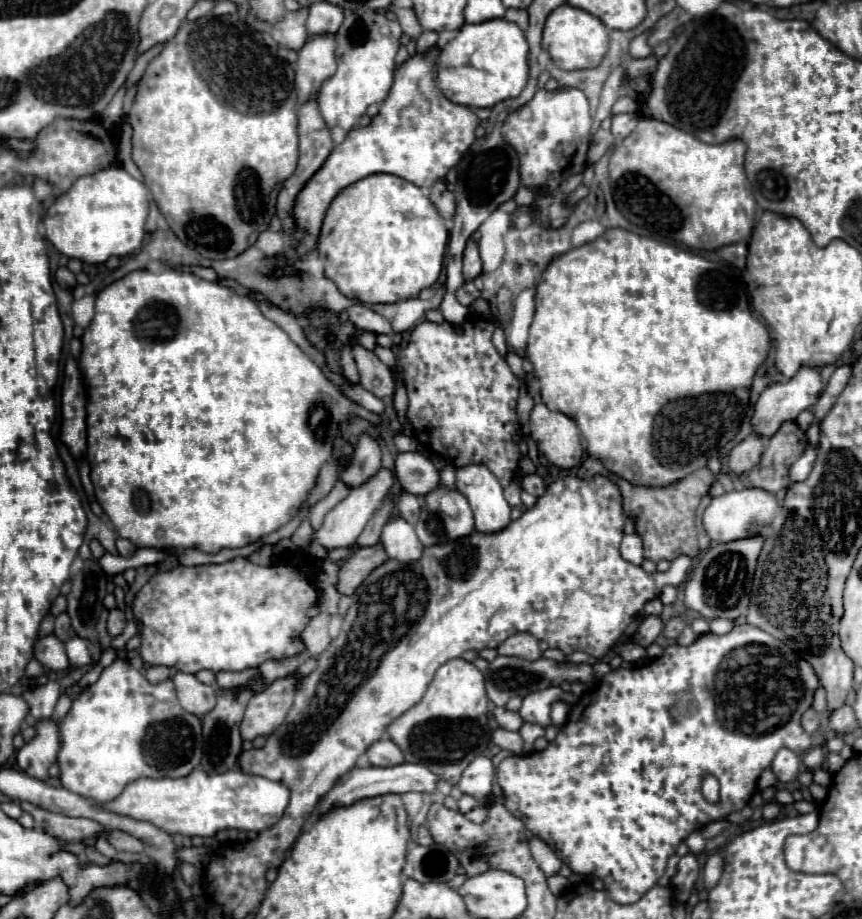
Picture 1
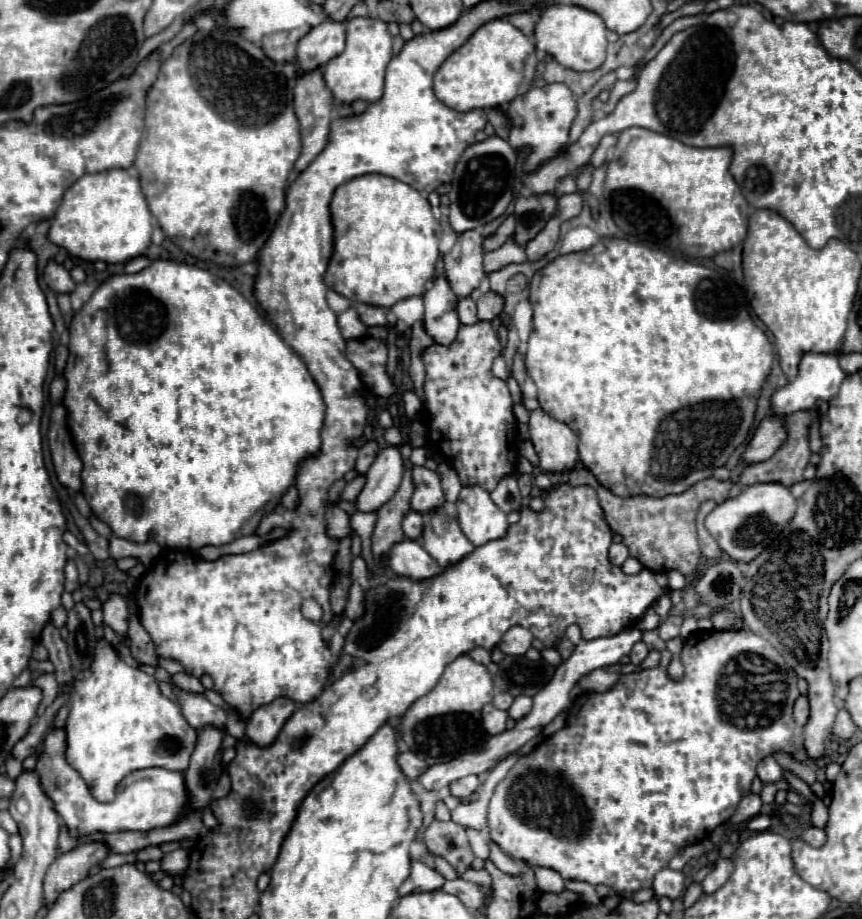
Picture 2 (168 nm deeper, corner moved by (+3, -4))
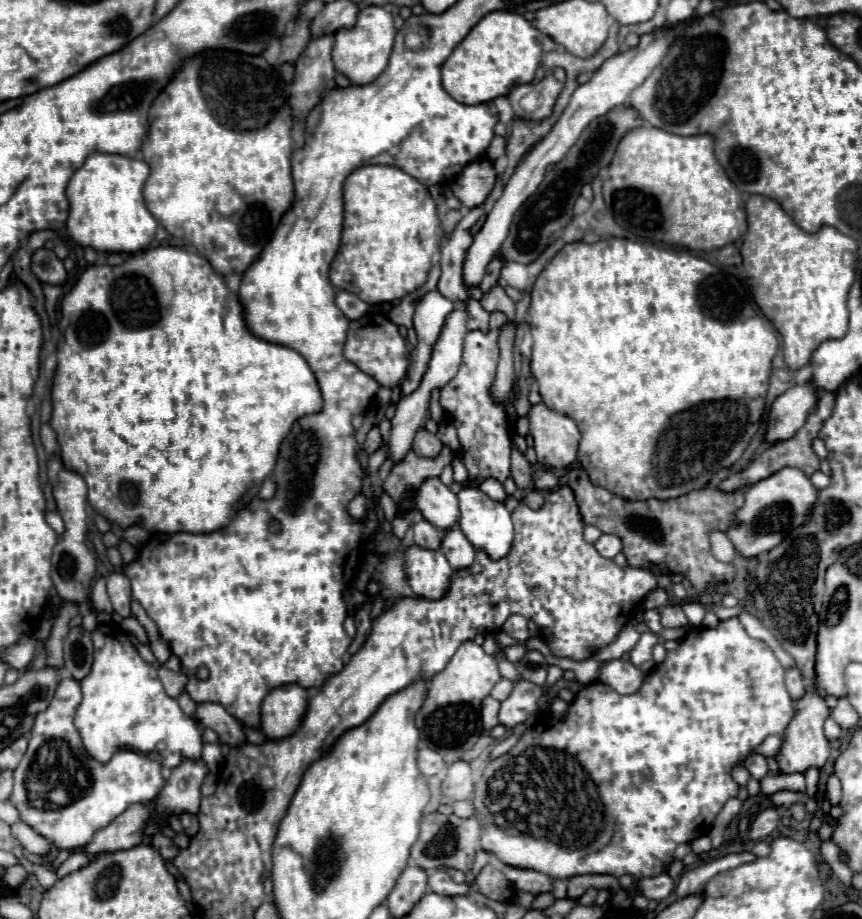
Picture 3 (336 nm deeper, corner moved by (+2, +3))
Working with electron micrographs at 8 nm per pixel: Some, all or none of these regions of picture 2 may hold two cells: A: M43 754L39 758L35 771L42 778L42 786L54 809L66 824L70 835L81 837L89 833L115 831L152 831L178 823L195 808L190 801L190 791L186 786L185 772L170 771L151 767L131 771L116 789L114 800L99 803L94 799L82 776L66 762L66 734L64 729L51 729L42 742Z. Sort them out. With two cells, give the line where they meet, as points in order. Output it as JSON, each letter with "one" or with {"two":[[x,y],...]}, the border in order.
{"A":"one"}

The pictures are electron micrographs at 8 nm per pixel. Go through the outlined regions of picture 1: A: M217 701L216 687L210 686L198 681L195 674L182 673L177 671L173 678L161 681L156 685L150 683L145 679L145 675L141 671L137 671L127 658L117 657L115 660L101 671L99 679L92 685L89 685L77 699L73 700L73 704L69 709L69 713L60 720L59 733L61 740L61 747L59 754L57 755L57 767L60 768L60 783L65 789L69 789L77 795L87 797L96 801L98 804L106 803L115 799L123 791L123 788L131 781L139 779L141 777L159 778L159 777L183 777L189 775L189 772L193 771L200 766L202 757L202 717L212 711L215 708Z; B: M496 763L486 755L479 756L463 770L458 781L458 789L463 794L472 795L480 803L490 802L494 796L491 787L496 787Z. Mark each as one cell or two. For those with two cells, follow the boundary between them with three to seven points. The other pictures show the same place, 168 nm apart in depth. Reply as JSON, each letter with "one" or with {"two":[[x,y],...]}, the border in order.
{"A":{"two":[[172,678],[178,703],[185,710],[201,718]]},"B":"one"}

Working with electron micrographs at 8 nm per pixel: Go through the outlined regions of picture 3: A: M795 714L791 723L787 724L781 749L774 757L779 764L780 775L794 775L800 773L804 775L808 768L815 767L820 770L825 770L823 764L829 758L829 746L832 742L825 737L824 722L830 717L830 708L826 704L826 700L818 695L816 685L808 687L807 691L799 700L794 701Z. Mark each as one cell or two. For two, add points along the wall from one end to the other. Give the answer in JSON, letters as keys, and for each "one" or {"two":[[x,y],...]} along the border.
{"A":"one"}

